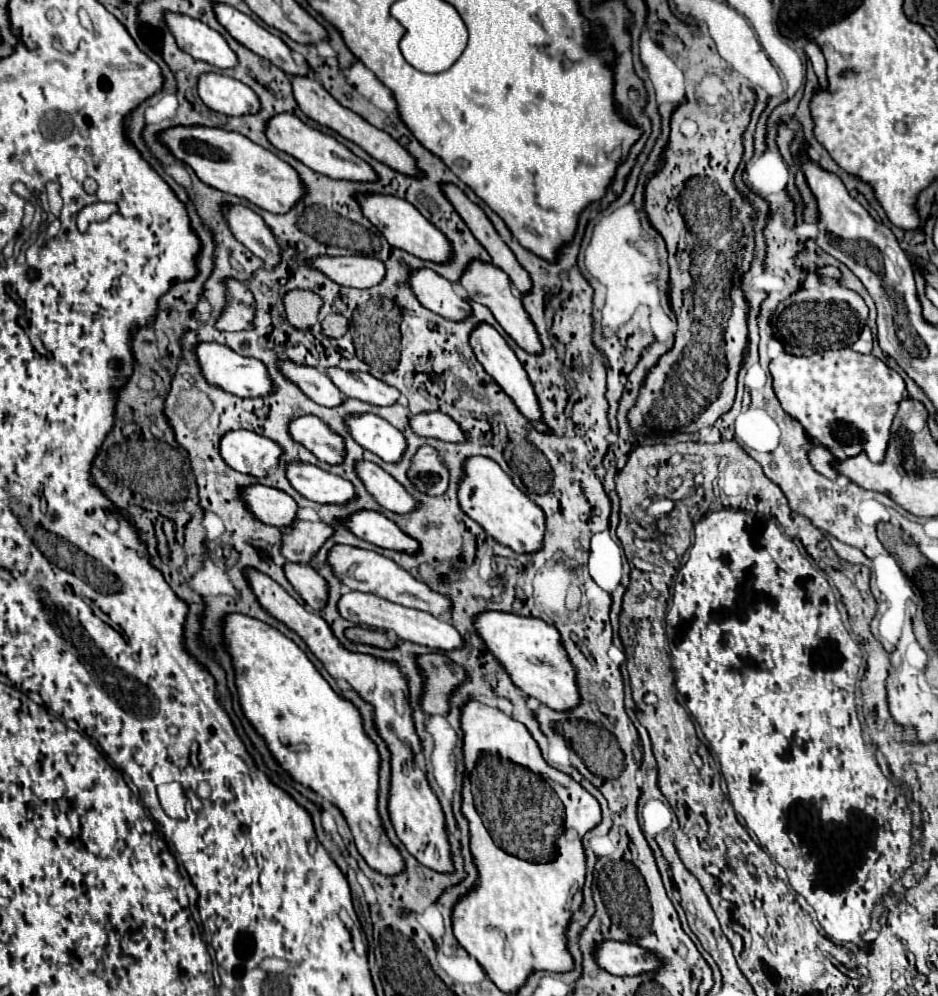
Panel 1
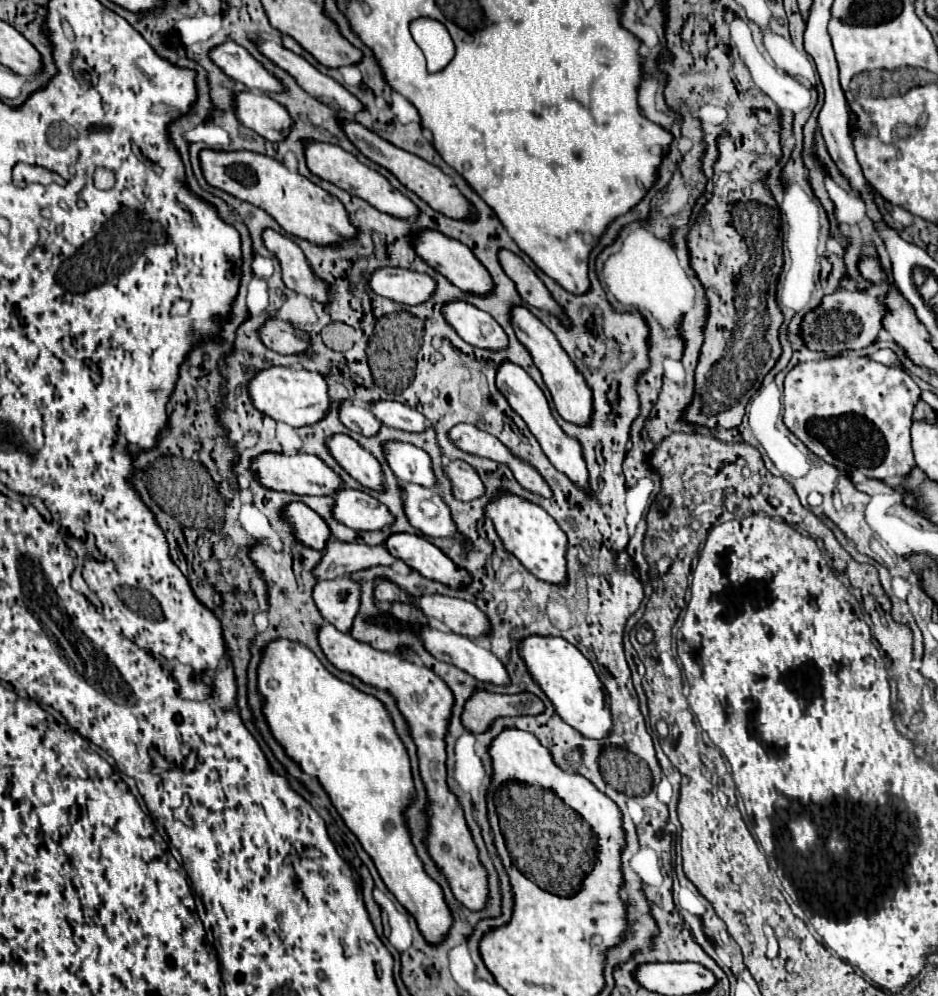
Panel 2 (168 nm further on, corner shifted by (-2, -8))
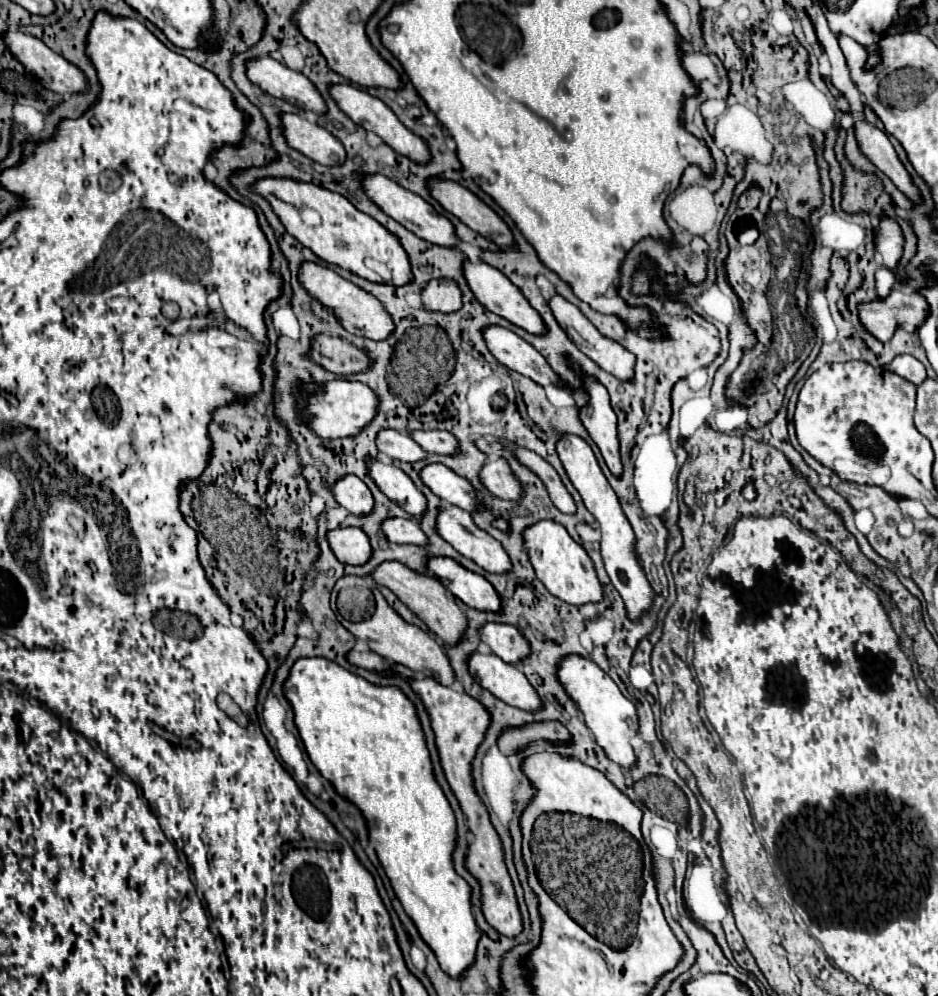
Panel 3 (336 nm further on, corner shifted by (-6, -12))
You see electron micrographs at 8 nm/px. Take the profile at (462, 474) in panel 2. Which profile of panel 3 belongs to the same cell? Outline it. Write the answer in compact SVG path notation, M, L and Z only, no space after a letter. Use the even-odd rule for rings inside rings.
M497 458L497 460L487 462L481 470L481 480L489 488L489 492L493 492L495 496L499 496L503 500L519 502L525 494L523 484L513 474L513 470L505 458Z

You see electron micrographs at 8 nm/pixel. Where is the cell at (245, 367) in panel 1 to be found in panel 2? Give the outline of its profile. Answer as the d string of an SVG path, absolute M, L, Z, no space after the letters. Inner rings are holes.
M271 366L265 370L259 370L247 384L251 404L265 412L267 416L275 418L277 422L285 422L289 426L309 426L323 418L329 398L327 398L327 384L321 374L307 372L303 368L283 368L283 366Z

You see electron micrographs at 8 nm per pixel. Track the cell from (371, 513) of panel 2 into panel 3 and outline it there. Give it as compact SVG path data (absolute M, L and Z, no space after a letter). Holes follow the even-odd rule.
M389 518L383 522L383 532L387 534L389 542L395 542L395 544L413 544L413 546L429 544L429 538L421 530L419 522L413 522L413 520Z

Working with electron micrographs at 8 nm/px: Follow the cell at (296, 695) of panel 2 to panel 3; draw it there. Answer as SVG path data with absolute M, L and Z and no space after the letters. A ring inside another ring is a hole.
M325 658L297 660L291 668L289 680L285 682L285 696L293 706L295 724L311 762L341 796L359 806L369 826L371 844L377 850L377 856L407 916L415 922L421 938L435 952L443 972L455 980L461 980L463 972L475 962L481 930L471 910L471 886L455 872L453 866L457 820L435 780L415 704L397 686L371 684Z

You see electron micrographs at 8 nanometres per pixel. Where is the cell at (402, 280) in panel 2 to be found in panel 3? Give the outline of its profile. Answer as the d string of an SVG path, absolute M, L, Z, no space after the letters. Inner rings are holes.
M451 278L431 280L427 284L427 288L423 290L421 298L423 298L423 306L427 306L427 310L445 312L445 314L457 312L463 306L461 290L459 290L457 282Z

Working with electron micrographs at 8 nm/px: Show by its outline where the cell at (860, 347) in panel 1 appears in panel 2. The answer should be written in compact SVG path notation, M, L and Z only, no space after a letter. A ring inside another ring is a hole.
M877 350L877 352L871 354L869 358L875 360L875 362L881 362L881 364L887 364L887 366L899 366L899 368L901 368L901 364L893 364L893 362L899 362L899 360L893 360L895 354L893 354L891 350Z

